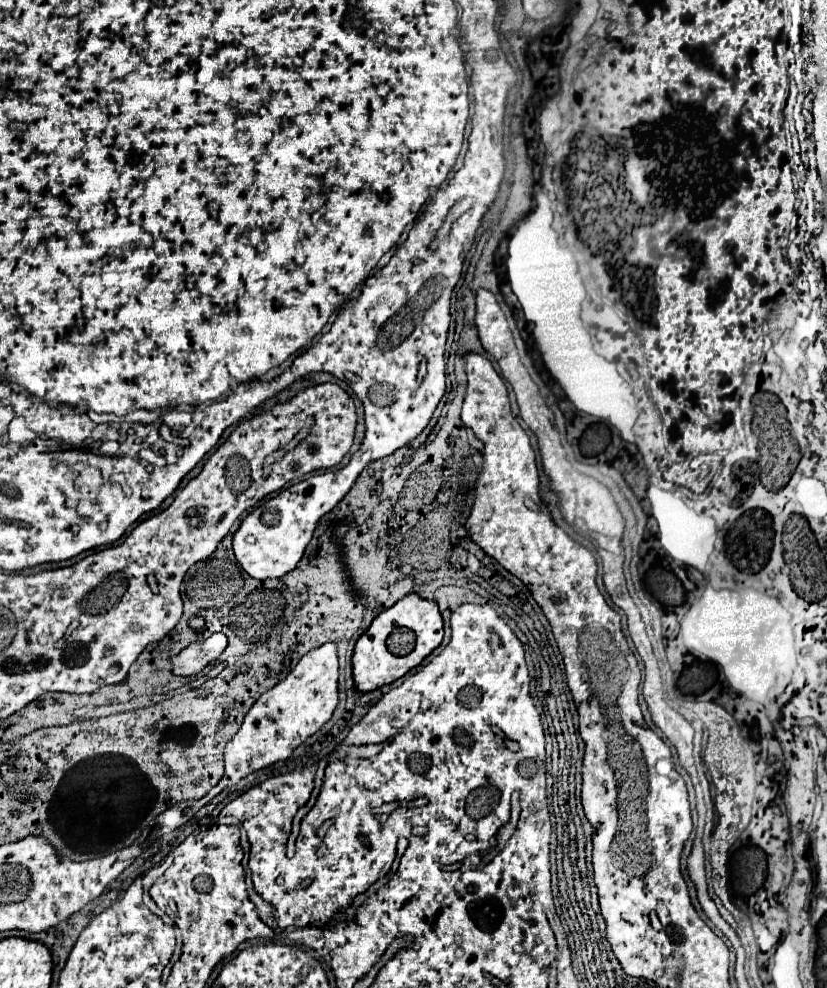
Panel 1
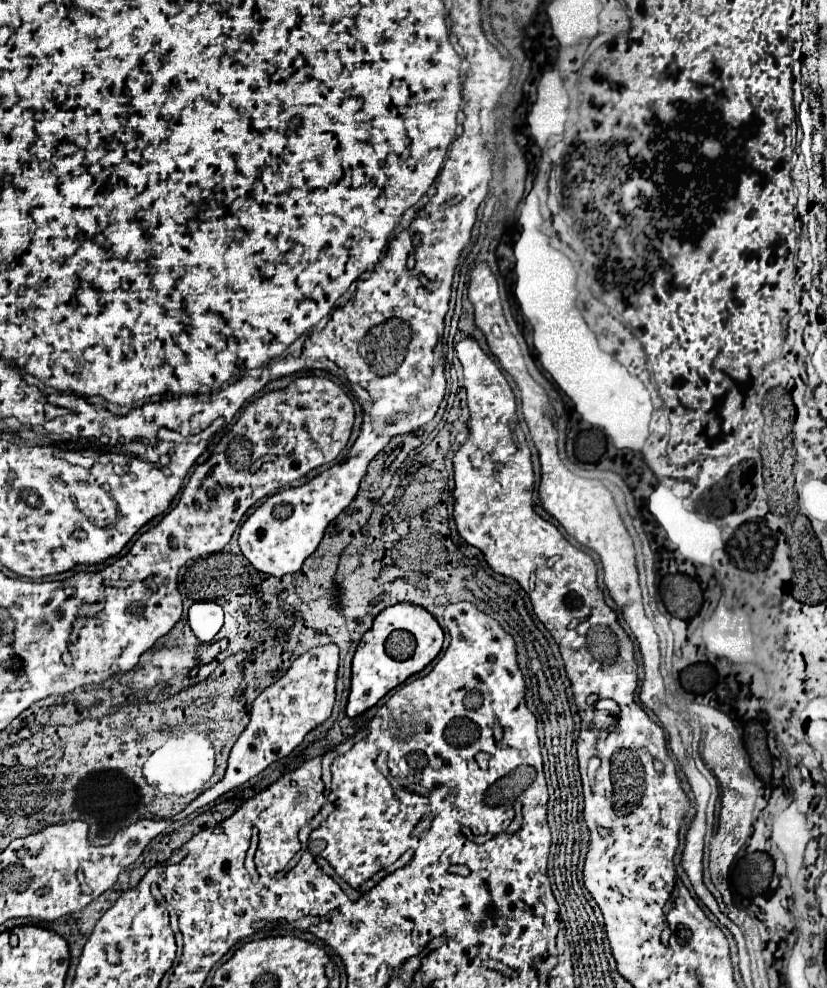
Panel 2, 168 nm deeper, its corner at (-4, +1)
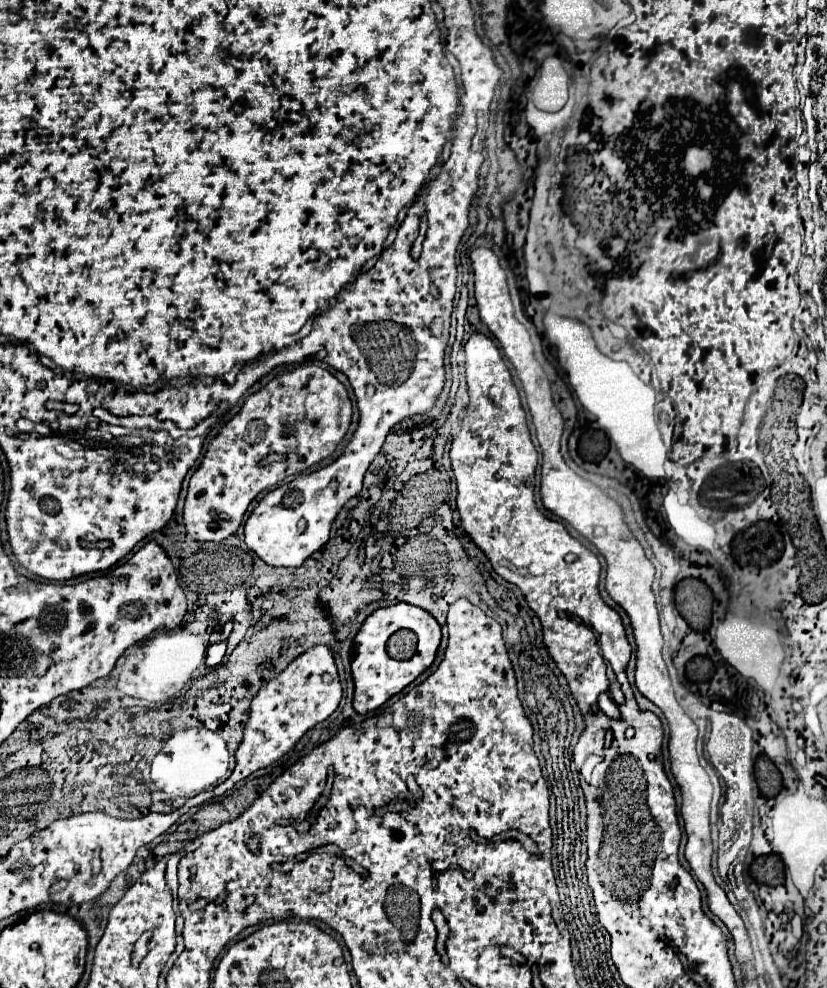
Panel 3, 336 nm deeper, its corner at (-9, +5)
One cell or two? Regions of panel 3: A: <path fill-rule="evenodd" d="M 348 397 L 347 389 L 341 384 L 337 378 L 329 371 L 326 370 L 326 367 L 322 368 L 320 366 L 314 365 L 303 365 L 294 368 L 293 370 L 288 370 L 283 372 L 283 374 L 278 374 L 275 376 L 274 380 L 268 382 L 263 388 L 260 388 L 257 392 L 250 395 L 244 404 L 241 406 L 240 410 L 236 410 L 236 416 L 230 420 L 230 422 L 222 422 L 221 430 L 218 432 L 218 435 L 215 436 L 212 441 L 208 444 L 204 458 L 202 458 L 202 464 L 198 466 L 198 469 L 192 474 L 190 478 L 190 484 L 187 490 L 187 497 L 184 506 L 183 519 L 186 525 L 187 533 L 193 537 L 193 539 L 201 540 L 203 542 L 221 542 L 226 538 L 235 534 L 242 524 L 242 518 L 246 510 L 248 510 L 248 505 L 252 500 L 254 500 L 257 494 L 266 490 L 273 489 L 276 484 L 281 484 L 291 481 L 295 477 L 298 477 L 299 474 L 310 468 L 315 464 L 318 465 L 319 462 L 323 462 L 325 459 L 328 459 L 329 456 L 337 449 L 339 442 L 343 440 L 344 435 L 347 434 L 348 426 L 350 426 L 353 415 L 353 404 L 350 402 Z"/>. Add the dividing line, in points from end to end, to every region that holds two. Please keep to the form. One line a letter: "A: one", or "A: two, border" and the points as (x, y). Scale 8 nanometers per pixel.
A: one

